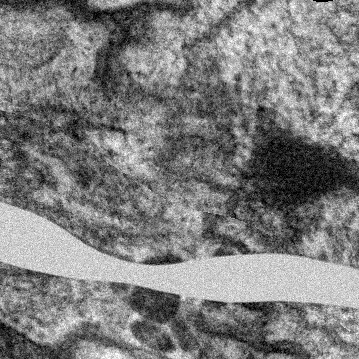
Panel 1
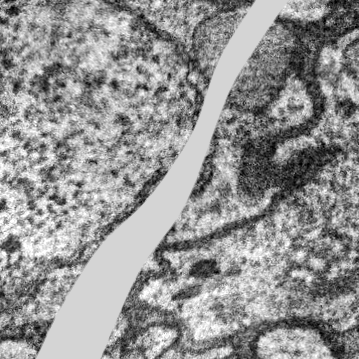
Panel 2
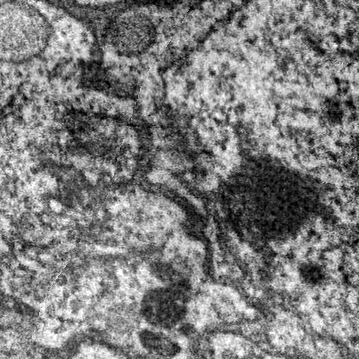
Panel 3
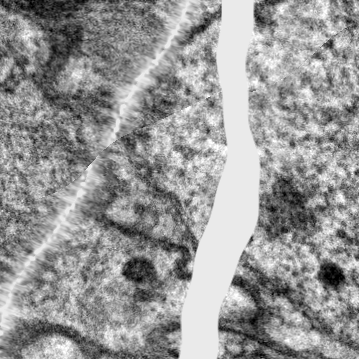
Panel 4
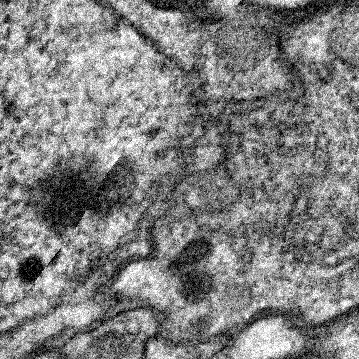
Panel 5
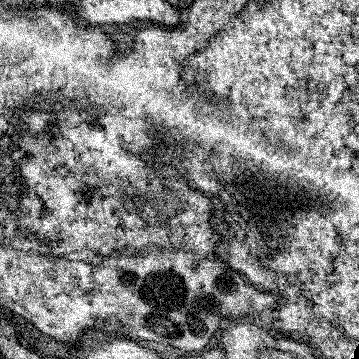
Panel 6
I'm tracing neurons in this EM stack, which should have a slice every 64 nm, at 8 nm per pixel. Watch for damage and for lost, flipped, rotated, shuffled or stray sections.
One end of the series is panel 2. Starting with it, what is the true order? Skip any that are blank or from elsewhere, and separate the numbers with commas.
2, 4, 5, 3, 1, 6

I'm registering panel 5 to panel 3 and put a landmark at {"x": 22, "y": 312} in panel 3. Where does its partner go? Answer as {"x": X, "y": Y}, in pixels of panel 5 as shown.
{"x": 352, "y": 316}

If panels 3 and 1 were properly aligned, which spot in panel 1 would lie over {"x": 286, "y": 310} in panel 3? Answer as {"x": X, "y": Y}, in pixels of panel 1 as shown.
{"x": 278, "y": 307}

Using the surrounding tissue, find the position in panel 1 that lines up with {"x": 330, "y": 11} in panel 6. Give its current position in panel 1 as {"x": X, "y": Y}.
{"x": 337, "y": 11}

